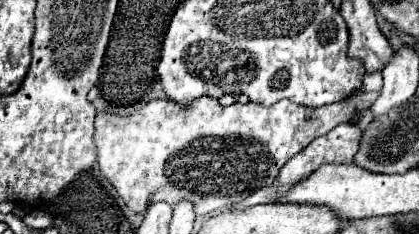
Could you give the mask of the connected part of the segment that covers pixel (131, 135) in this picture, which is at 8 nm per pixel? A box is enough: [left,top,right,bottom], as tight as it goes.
[94,92,378,216]

